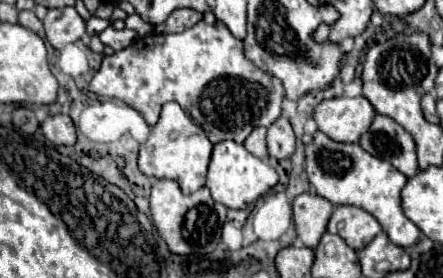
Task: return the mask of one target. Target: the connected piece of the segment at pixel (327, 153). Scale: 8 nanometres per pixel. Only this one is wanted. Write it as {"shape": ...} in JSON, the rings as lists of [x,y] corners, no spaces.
{"shape":[[[319,131],[315,133],[313,143],[307,145],[305,153],[305,171],[309,183],[317,189],[321,197],[331,201],[333,205],[355,205],[365,209],[381,223],[381,229],[387,233],[393,245],[413,247],[419,241],[421,229],[415,223],[411,223],[401,209],[401,189],[405,187],[407,177],[399,173],[391,163],[363,153],[363,149],[359,149],[357,143],[337,143]]]}

